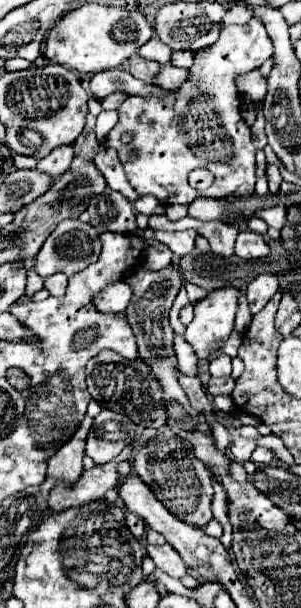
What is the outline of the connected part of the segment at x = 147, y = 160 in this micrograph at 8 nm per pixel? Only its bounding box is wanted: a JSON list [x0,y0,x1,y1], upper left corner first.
[107,18,273,204]

